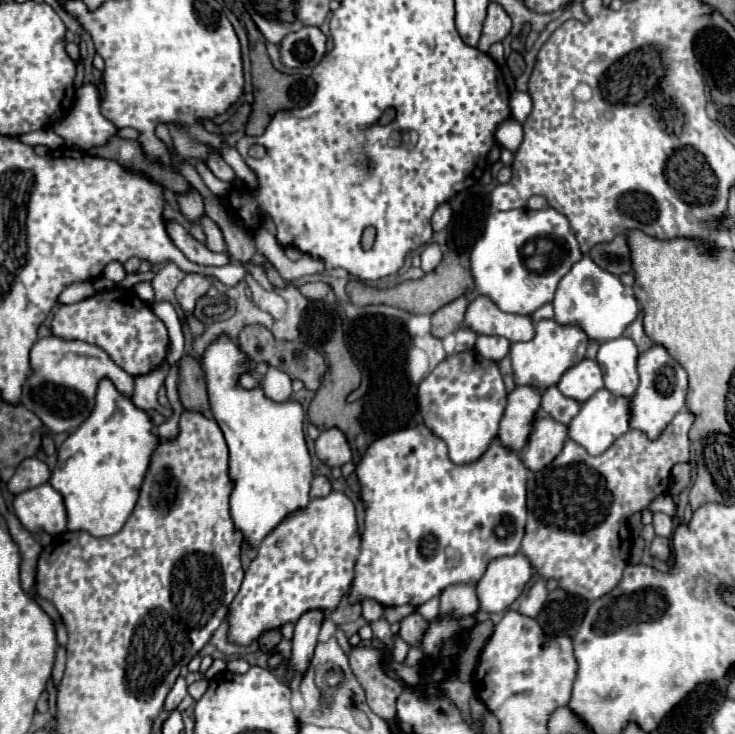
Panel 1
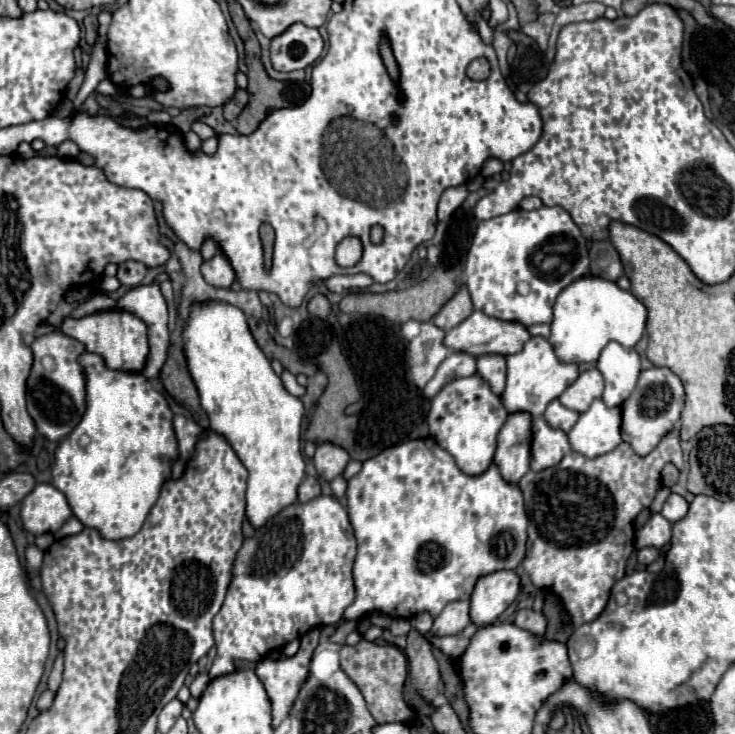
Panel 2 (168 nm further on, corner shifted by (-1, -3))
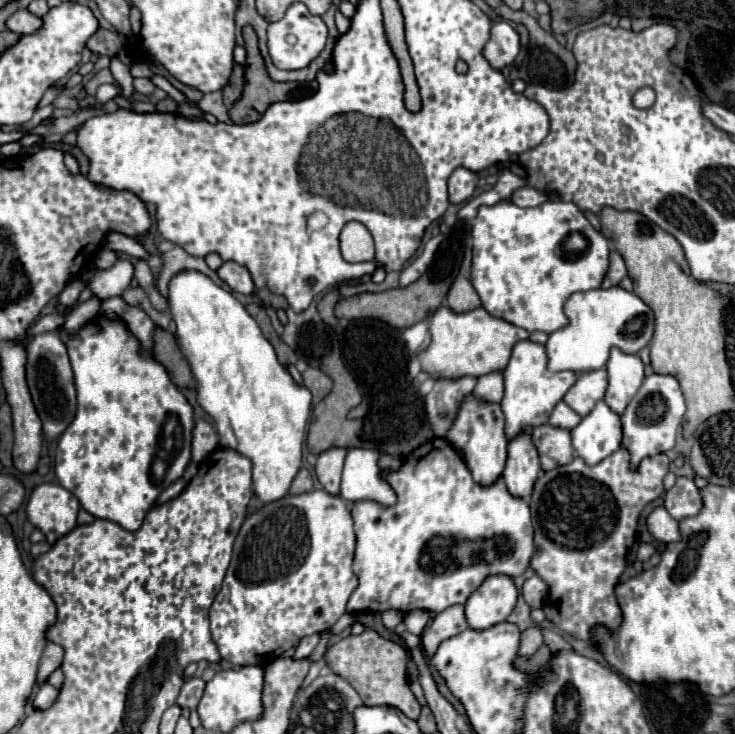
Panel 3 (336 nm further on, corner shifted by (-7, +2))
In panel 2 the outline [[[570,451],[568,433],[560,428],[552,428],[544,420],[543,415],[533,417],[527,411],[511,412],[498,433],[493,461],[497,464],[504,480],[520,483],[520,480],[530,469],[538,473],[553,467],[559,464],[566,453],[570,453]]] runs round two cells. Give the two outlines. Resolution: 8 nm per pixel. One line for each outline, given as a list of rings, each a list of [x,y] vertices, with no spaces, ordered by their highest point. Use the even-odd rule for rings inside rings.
[[[511,412],[498,433],[493,461],[507,482],[520,483],[530,471],[532,420],[530,412]]]
[[[543,415],[533,417],[530,469],[538,473],[559,464],[570,453],[568,433],[552,428]]]

